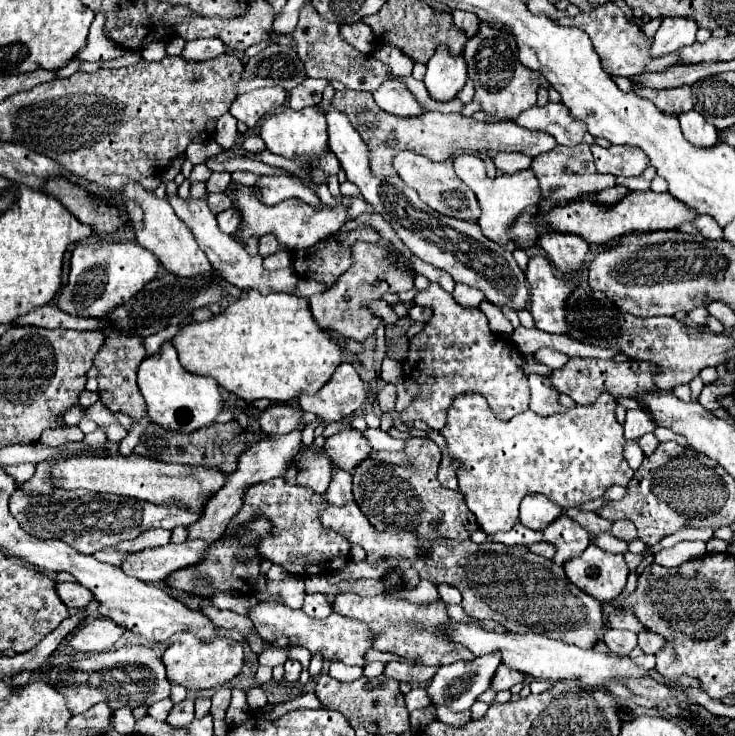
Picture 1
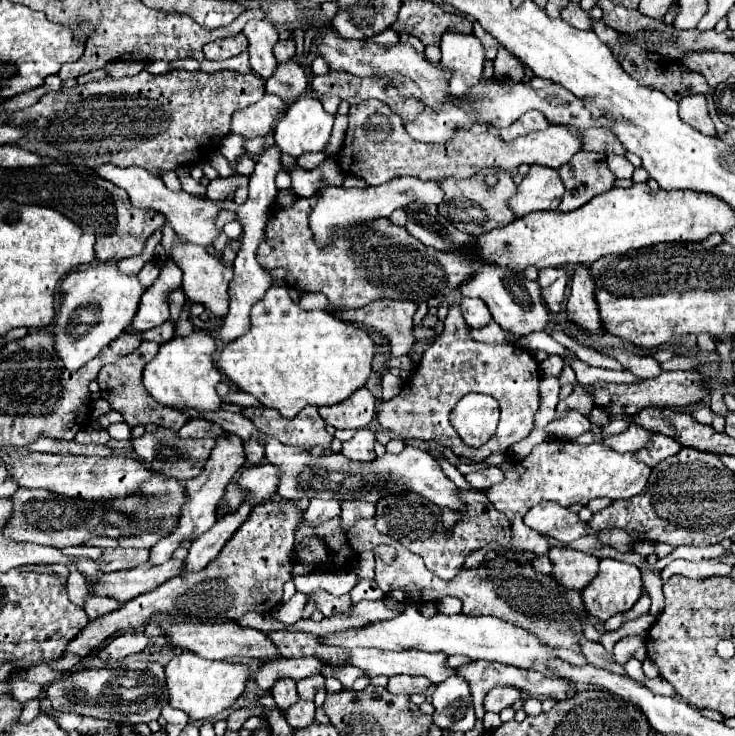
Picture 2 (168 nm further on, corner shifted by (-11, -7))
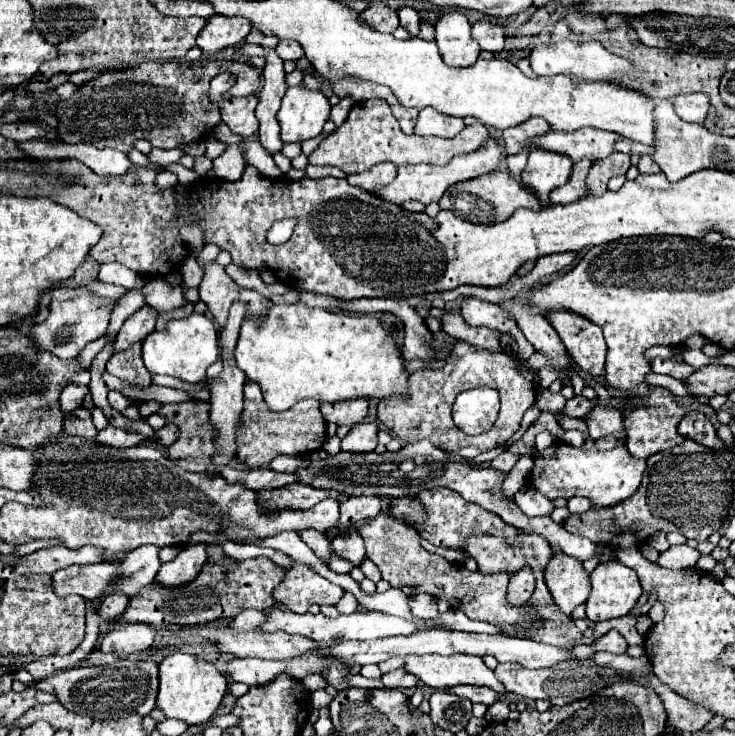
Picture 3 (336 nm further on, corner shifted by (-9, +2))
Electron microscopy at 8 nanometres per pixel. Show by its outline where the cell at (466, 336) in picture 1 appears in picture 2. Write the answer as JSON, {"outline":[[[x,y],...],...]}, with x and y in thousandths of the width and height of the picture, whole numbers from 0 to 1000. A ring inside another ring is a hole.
{"outline":[[[623,412],[612,414],[610,428],[604,433],[604,452],[599,458],[593,458],[593,463],[577,477],[566,507],[552,520],[552,529],[558,529],[558,534],[544,534],[533,545],[520,545],[517,548],[514,572],[522,583],[539,588],[544,596],[550,596],[550,594],[563,594],[563,596],[574,596],[574,599],[590,596],[590,599],[612,607],[620,618],[639,621],[645,626],[653,626],[656,621],[661,621],[672,613],[688,615],[688,610],[694,605],[713,596],[727,583],[727,564],[732,561],[732,553],[735,553],[735,539],[732,539],[735,501],[732,501],[732,493],[729,493],[727,482],[716,474],[707,474],[707,471],[691,469],[691,466],[653,466],[653,463],[645,463],[639,458],[639,450],[642,447],[637,444],[637,439],[631,436],[631,431],[626,425],[626,414]],[[639,531],[669,537],[680,548],[680,558],[683,558],[680,577],[678,577],[678,586],[675,586],[672,596],[667,602],[661,602],[656,610],[637,610],[626,599],[626,594],[620,594],[620,583],[612,577],[612,558]]]}

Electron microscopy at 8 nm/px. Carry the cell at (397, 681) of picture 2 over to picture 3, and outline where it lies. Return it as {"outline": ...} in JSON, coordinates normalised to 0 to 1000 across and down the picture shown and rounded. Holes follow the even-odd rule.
{"outline":[[[541,908],[520,916],[520,927],[528,935],[558,935],[566,932],[566,918],[558,918],[558,913],[552,913],[550,908]]]}

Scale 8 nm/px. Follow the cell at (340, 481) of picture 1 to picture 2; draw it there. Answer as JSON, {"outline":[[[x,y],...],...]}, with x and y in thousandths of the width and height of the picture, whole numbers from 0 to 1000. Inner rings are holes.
{"outline":[[[468,681],[465,683],[465,719],[473,721],[487,705],[495,705],[495,702],[509,702],[512,697],[512,689],[501,681]]]}

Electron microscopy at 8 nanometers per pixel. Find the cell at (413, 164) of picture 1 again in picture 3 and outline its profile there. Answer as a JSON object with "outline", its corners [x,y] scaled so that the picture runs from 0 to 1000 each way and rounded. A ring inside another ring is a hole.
{"outline":[[[672,231],[669,236],[656,236],[645,245],[634,245],[626,250],[612,253],[601,272],[596,274],[601,285],[615,285],[618,291],[623,291],[626,296],[645,302],[645,304],[675,304],[675,302],[686,302],[691,299],[705,283],[721,283],[721,285],[735,285],[737,280],[732,277],[729,266],[718,264],[713,258],[713,253],[699,245],[694,236]]]}

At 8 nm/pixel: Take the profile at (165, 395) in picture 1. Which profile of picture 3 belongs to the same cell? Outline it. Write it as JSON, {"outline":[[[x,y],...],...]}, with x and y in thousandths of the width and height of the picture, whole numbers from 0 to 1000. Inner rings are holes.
{"outline":[[[261,424],[253,432],[229,435],[223,446],[210,448],[193,465],[193,486],[207,508],[239,511],[250,519],[275,519],[280,514],[280,500],[297,486],[297,448],[286,432]]]}

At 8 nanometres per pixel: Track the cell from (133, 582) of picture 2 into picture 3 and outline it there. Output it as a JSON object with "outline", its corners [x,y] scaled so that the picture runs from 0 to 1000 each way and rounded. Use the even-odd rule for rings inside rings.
{"outline":[[[147,764],[95,769],[71,780],[71,799],[82,813],[106,807],[117,815],[128,815],[155,788],[158,772],[161,766],[147,766]]]}

